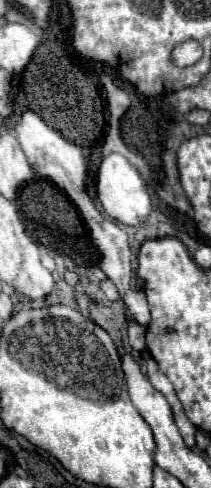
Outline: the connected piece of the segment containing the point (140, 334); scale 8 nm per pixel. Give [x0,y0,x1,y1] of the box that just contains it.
[127,319,145,351]

